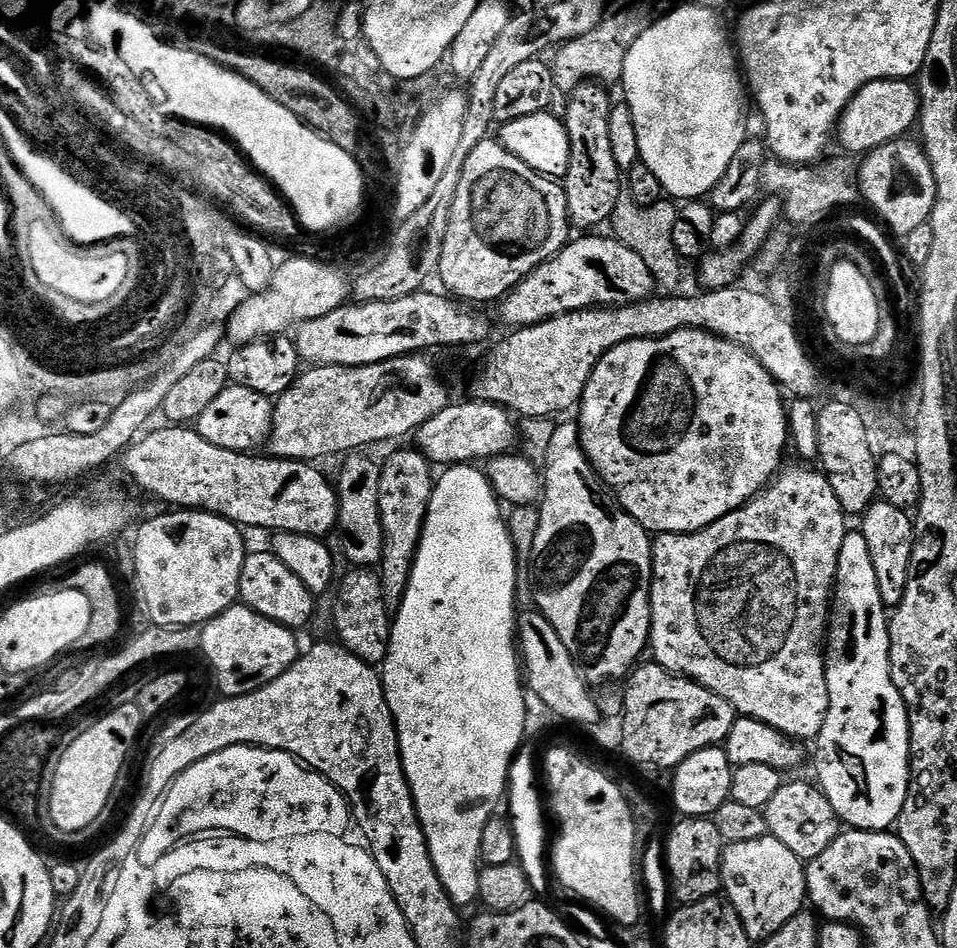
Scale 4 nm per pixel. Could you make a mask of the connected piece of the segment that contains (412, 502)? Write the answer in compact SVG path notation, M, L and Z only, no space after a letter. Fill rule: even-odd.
M409 446L396 452L388 461L383 461L378 488L378 510L382 514L384 531L384 558L380 561L378 575L384 588L385 602L389 609L400 607L400 599L408 588L412 563L420 549L428 507L434 487L434 465L423 452Z

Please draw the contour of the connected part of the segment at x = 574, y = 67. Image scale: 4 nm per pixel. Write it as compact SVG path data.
M636 8L607 15L592 32L568 41L560 46L551 59L552 73L557 91L570 94L580 83L593 80L606 86L616 85L623 79L625 58L628 48L649 28L654 19L653 13Z

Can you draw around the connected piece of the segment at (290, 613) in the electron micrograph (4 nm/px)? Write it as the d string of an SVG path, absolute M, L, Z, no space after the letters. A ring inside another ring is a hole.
M271 550L249 551L245 555L240 579L240 600L243 607L252 608L259 616L265 616L293 630L300 630L316 608L312 601L315 600L313 592L302 586L301 580Z

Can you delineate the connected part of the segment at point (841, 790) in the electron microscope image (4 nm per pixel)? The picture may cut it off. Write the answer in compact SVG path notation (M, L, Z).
M850 530L844 535L842 550L838 554L838 570L834 595L830 601L830 619L826 629L826 682L830 694L830 706L826 714L826 722L820 733L816 735L816 776L820 791L826 794L830 806L834 806L837 816L849 829L861 828L871 832L883 832L891 829L902 814L902 806L906 802L906 794L910 787L910 765L912 751L910 750L910 722L908 721L908 705L904 703L898 686L892 681L892 663L890 662L890 638L888 637L889 613L882 602L882 594L878 594L878 578L874 575L874 562L870 562L870 549L866 546L866 538L858 530Z

